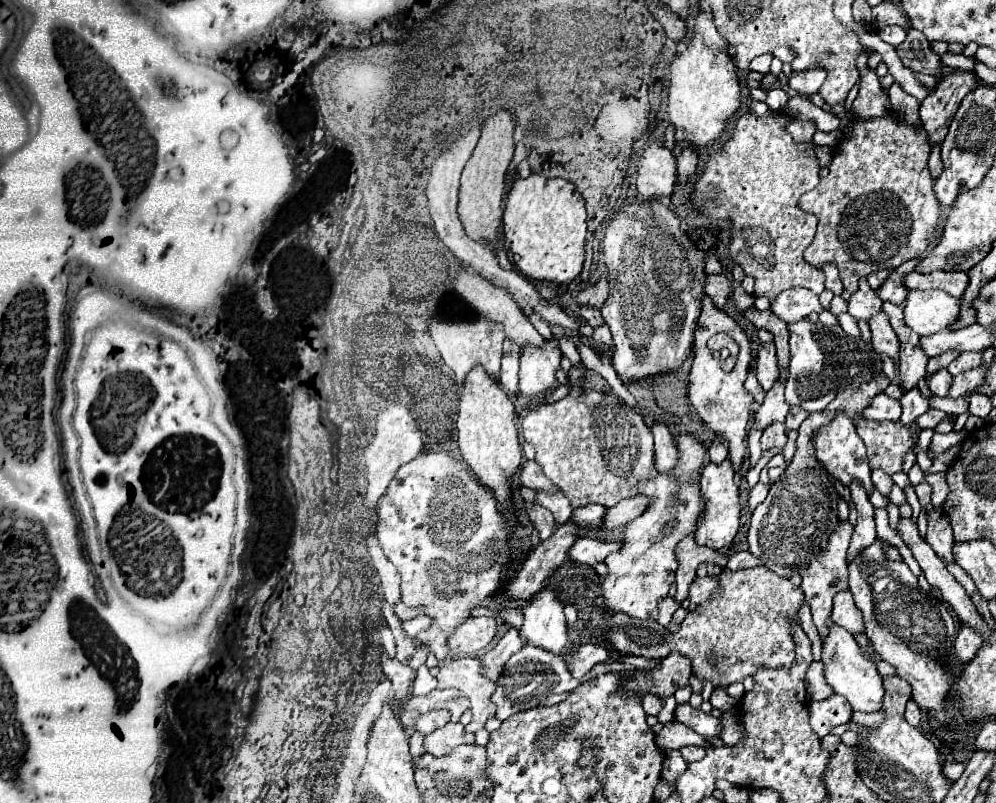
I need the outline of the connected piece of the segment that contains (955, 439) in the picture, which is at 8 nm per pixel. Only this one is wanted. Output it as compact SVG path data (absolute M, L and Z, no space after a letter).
M961 431L961 433L947 433L947 435L939 435L939 433L937 433L937 435L933 435L933 439L931 439L931 445L929 445L929 449L927 449L927 455L929 455L931 459L939 457L939 455L945 453L951 445L963 441L963 437L965 437L963 431Z

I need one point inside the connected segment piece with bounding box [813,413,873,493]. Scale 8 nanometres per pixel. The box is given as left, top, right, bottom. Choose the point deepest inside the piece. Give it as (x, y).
(837, 445)

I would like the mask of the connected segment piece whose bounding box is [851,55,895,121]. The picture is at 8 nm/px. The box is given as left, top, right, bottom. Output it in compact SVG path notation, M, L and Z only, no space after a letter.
M859 55L857 59L857 67L861 73L861 83L859 83L859 95L853 101L853 115L857 119L877 119L877 117L885 117L885 115L893 115L893 107L889 103L889 95L881 89L879 77L875 75L873 69L867 67L867 57Z

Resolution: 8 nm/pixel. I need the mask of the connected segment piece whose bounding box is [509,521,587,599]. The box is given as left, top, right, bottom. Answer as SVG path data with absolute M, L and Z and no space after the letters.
M567 521L547 541L539 543L539 547L527 555L519 575L509 585L509 595L515 599L531 599L535 593L539 593L551 573L561 565L561 561L565 561L573 541L577 541L583 531L587 529Z

